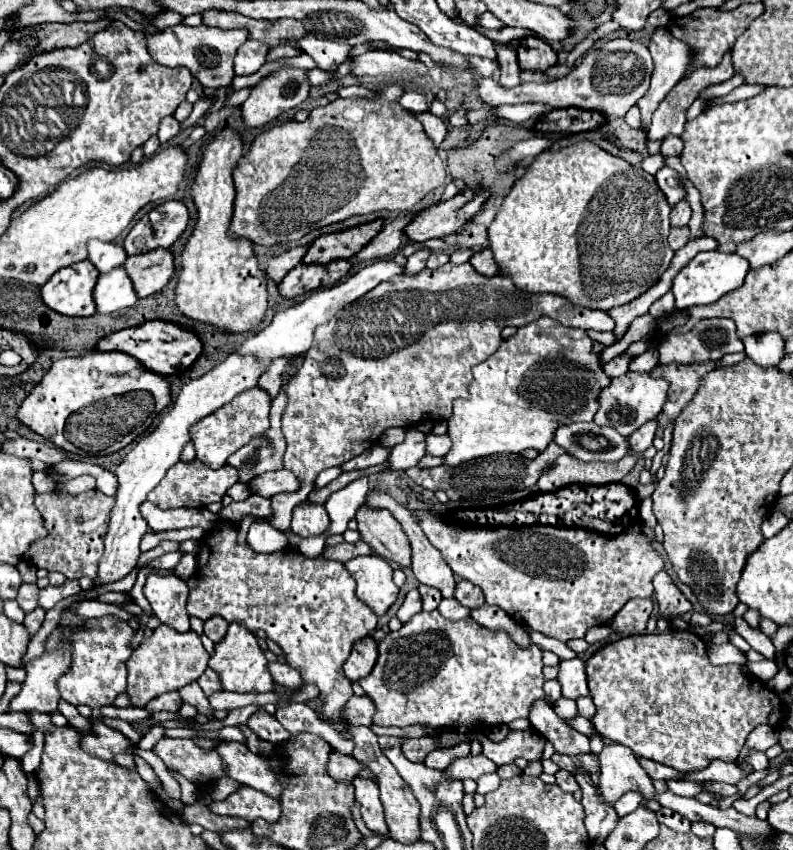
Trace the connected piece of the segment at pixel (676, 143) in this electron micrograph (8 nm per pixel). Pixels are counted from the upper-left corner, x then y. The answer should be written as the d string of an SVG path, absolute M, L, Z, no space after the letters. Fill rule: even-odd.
M669 135L663 139L660 151L665 156L680 156L683 147L683 141L679 137Z

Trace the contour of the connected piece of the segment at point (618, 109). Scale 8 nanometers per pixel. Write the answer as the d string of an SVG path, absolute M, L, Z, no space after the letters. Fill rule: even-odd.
M610 40L602 48L590 50L584 60L564 78L546 82L546 84L534 84L524 82L516 88L504 88L500 82L492 78L482 78L476 82L478 94L486 106L500 106L500 104L524 104L524 102L542 102L550 108L584 108L584 110L604 110L606 114L620 118L624 116L638 98L648 90L652 76L652 56L650 50L634 40Z

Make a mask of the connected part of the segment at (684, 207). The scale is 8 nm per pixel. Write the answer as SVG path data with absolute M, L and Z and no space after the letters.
M682 200L680 204L676 204L676 206L672 208L672 214L670 214L670 226L672 226L672 228L682 228L682 226L686 226L688 220L690 220L690 214L692 214L690 204L688 204L686 200Z

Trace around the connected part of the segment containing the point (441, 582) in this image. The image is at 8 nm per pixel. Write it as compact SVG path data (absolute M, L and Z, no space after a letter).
M372 490L366 494L366 502L364 504L368 504L368 508L388 510L402 524L402 528L404 528L404 532L406 532L406 536L410 538L410 544L412 544L412 572L418 578L418 582L420 584L426 584L426 586L438 588L444 598L452 598L454 596L454 584L456 584L454 574L452 574L450 566L444 562L442 554L428 542L428 538L424 538L424 532L420 530L420 526L416 526L416 518L412 518L412 512L406 506L400 506L394 498L388 498L388 494L372 492Z

